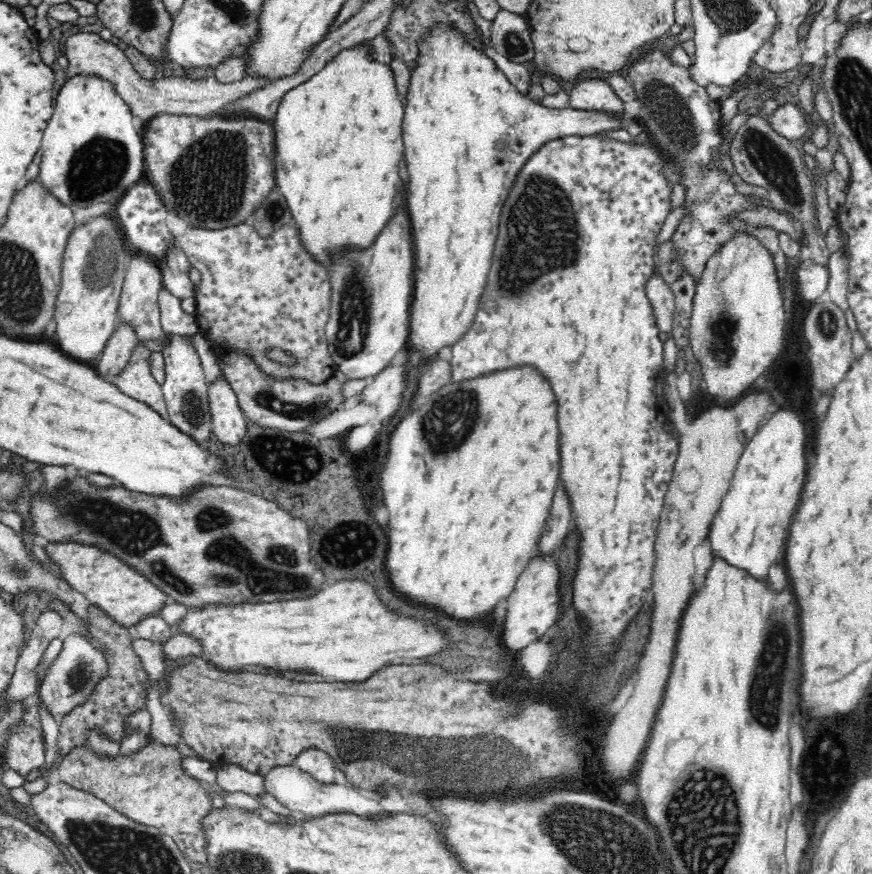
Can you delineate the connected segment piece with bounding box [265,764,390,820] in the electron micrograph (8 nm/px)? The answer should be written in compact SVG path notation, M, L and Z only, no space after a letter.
M294 764L288 766L277 766L266 777L266 788L274 800L288 807L293 813L305 816L306 818L320 818L328 814L353 814L360 818L370 820L382 820L388 812L380 801L368 798L366 794L358 792L352 786L346 784L324 785L317 782L310 774L299 770Z

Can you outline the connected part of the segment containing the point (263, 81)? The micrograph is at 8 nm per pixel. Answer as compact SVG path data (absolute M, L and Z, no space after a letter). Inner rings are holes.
M82 32L74 34L66 40L65 56L68 67L65 68L66 76L75 74L98 75L114 84L118 95L126 101L133 116L139 116L143 126L156 114L165 112L186 117L208 116L214 114L215 118L226 113L226 108L244 98L250 92L262 88L275 80L264 75L254 75L249 72L242 80L223 83L214 77L189 80L181 77L166 77L164 79L145 79L133 67L126 53L113 42L104 40L98 33Z

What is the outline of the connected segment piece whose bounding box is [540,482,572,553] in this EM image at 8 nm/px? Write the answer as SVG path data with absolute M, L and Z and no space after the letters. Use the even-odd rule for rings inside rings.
M560 482L556 488L552 514L546 524L548 530L542 534L540 553L558 552L562 545L562 538L568 534L570 522L572 522L572 504L570 504L570 496L564 488L564 482Z

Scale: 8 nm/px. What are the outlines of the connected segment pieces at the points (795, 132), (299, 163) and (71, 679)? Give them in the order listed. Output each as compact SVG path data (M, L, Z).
M790 103L778 106L770 118L772 127L788 140L802 140L812 134L807 115Z
M367 42L355 44L353 47L346 47L338 51L314 76L311 76L305 83L299 84L287 90L278 105L275 115L272 117L272 125L275 134L275 154L273 158L276 166L276 186L278 191L284 194L287 205L293 216L293 223L301 232L301 240L309 252L320 260L325 266L330 262L331 254L335 250L346 249L350 246L366 247L386 226L394 212L394 198L396 198L396 184L398 184L398 168L402 162L401 122L402 122L402 97L394 79L394 71L390 63L378 62L374 58L372 48Z
M70 627L62 639L62 648L47 668L47 673L38 688L42 701L54 716L58 714L66 716L76 709L76 706L86 702L90 698L90 694L94 692L94 688L110 674L109 659L88 636L82 635L74 627Z

